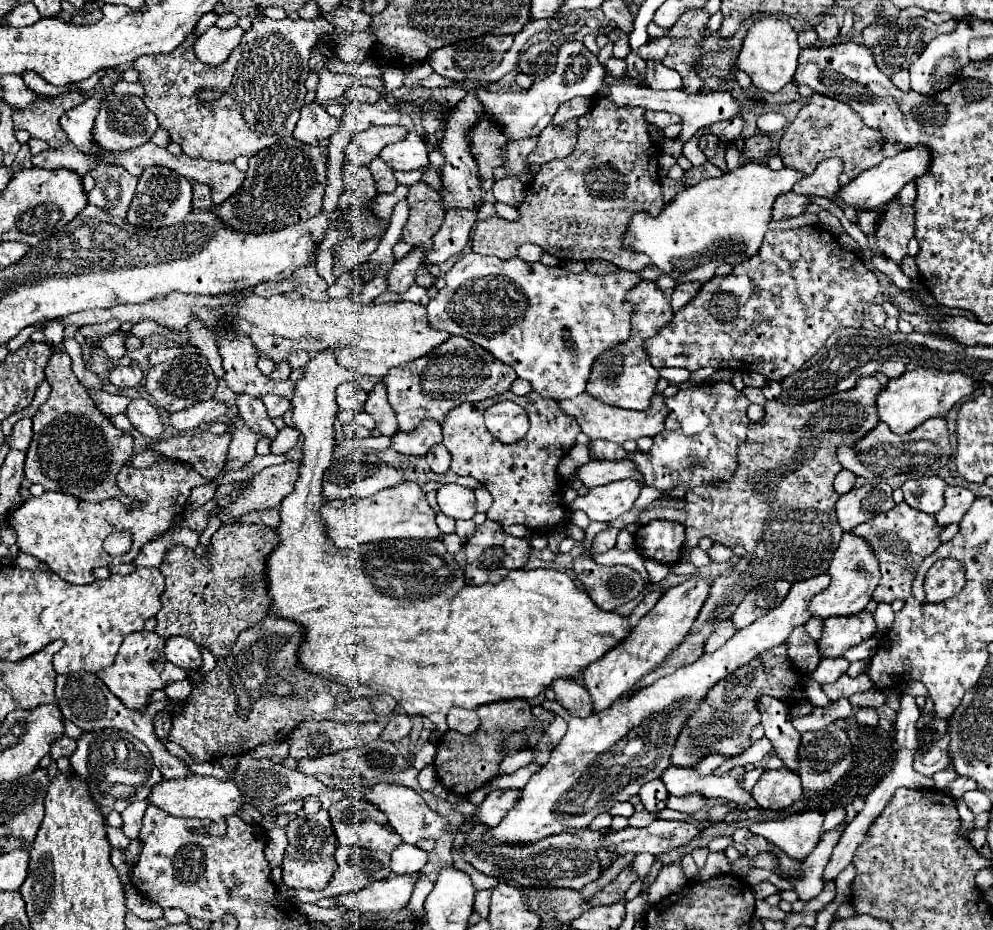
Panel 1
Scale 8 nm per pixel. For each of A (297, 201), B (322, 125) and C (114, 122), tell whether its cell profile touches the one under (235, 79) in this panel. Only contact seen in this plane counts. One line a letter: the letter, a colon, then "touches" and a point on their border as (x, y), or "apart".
A: touches (270, 146)
B: touches (297, 120)
C: touches (151, 112)

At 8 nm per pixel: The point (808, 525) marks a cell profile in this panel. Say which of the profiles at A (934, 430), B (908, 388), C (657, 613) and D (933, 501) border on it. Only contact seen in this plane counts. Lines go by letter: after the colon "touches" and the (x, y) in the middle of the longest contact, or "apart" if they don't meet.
A: touches (852, 446)
B: touches (876, 406)
C: touches (676, 645)
D: apart

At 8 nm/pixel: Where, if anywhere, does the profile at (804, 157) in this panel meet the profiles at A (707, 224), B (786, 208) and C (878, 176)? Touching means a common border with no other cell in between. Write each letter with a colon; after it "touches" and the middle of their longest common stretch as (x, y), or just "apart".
A: touches (795, 169)
B: apart
C: touches (869, 168)

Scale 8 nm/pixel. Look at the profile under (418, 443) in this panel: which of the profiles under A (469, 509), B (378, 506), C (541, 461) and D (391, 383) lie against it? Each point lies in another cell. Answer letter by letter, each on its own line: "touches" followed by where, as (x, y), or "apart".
A: apart
B: apart
C: touches (442, 434)
D: touches (419, 424)

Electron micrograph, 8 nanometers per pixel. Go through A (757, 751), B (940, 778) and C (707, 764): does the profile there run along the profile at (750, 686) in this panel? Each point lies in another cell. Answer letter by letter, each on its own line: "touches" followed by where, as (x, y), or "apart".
A: touches (743, 752)
B: apart
C: touches (708, 755)

